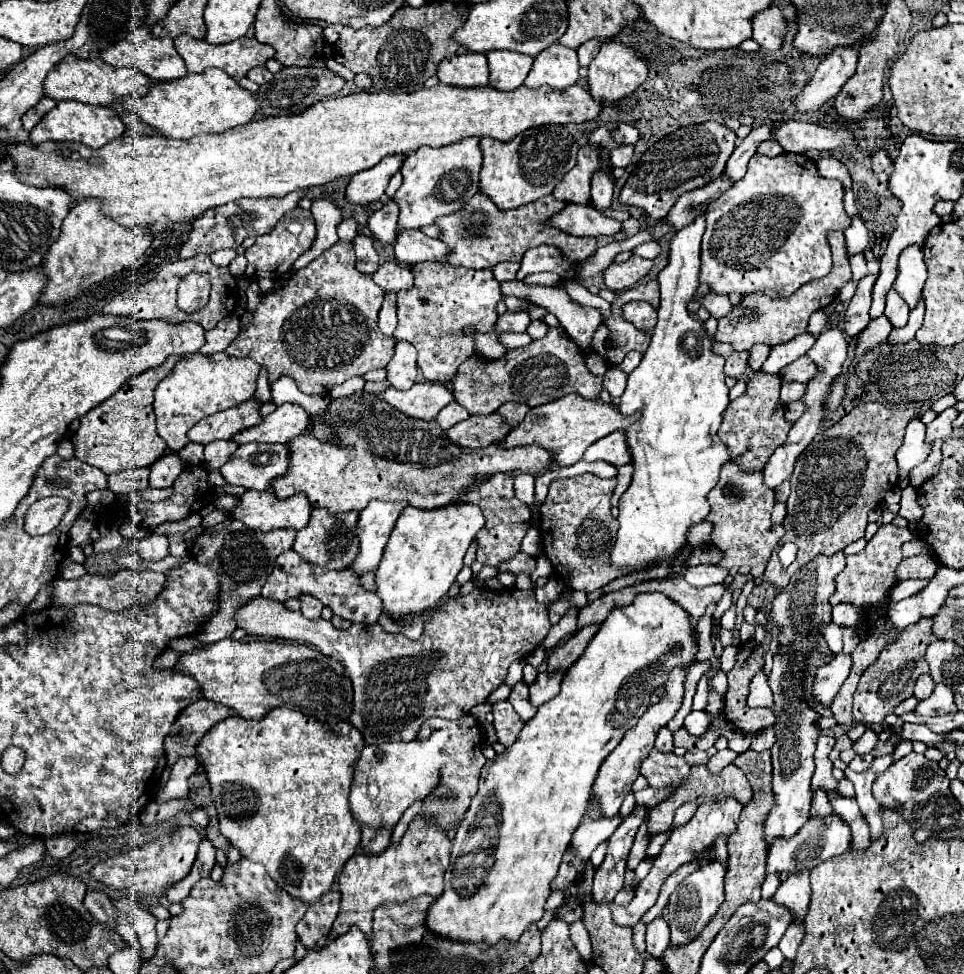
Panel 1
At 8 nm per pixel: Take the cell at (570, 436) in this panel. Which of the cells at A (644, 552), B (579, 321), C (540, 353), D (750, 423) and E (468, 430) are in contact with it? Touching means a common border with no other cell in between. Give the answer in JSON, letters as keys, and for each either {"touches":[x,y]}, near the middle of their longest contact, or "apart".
{"A":{"touches":[627,415]},"B":"apart","C":{"touches":[567,394]},"D":"apart","E":{"touches":[506,435]}}

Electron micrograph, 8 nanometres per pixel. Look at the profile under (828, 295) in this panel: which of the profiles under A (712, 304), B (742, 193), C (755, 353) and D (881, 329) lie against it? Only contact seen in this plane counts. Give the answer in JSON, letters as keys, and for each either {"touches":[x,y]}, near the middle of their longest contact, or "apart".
{"A":{"touches":[726,314]},"B":{"touches":[805,282]},"C":{"touches":[758,343]},"D":"apart"}

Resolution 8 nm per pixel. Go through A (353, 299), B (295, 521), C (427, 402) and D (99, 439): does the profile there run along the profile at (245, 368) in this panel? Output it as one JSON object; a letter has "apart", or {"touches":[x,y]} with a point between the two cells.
{"A":{"touches":[244,356]},"B":"apart","C":"apart","D":{"touches":[153,400]}}

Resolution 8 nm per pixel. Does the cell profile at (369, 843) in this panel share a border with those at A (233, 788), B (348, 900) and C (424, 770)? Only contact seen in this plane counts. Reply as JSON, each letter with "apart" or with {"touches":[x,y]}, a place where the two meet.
{"A":{"touches":[361,838]},"B":{"touches":[374,853]},"C":{"touches":[377,829]}}

